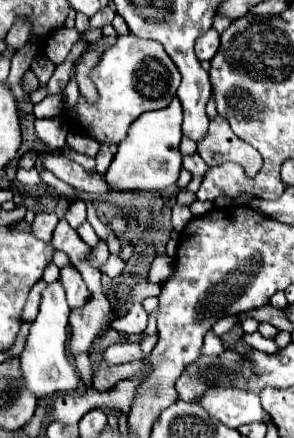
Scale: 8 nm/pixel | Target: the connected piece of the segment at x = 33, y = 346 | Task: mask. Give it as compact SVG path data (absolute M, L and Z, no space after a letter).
M59 282L49 284L43 290L41 296L41 306L39 314L33 320L33 326L27 336L25 350L19 354L21 360L21 374L25 380L25 388L35 396L35 398L47 398L57 392L71 392L77 390L79 386L79 376L77 370L71 366L71 362L65 356L65 340L67 340L67 324L69 324L69 304L65 300L65 290Z

